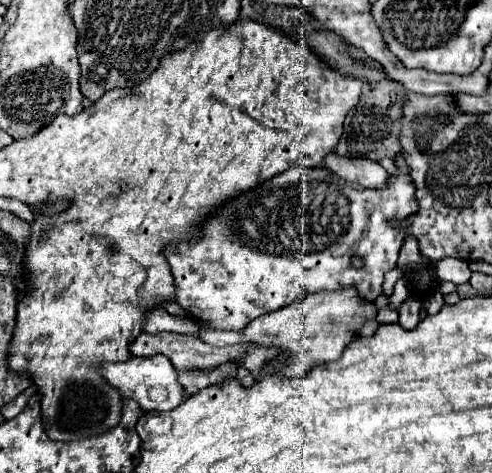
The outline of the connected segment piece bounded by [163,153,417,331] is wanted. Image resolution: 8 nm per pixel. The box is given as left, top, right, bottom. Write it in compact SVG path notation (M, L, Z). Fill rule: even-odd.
M399 153L393 161L397 173L391 175L391 187L387 187L387 191L355 187L321 167L291 167L269 181L227 199L227 203L221 203L203 221L197 239L171 243L163 251L173 275L173 301L183 307L193 321L229 331L241 331L259 315L277 311L319 291L355 287L361 299L375 301L381 295L385 271L397 265L399 249L405 239L403 231L407 231L407 215L417 213L415 187L411 187L411 179L407 179L407 163L403 163L403 155ZM353 257L361 257L363 267L353 267Z

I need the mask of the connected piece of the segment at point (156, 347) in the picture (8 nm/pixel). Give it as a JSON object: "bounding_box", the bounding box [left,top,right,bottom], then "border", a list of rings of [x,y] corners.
{"bounding_box":[131,333,251,371],"border":[[[141,333],[133,343],[131,343],[131,355],[135,357],[151,357],[151,355],[167,355],[175,367],[175,371],[193,371],[193,369],[205,369],[211,371],[223,363],[229,363],[231,359],[237,359],[245,353],[245,349],[251,345],[235,345],[235,347],[223,347],[223,349],[215,349],[211,345],[205,345],[199,337],[193,335],[175,335],[175,333],[157,333],[157,335],[149,335],[149,333]]]}

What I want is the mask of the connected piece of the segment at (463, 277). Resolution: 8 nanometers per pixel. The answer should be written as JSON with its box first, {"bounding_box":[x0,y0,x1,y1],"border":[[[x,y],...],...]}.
{"bounding_box":[437,257,471,285],"border":[[[445,257],[441,261],[437,261],[437,277],[441,281],[451,281],[455,285],[467,283],[471,277],[471,269],[465,261],[461,259],[453,259],[453,257]]]}

